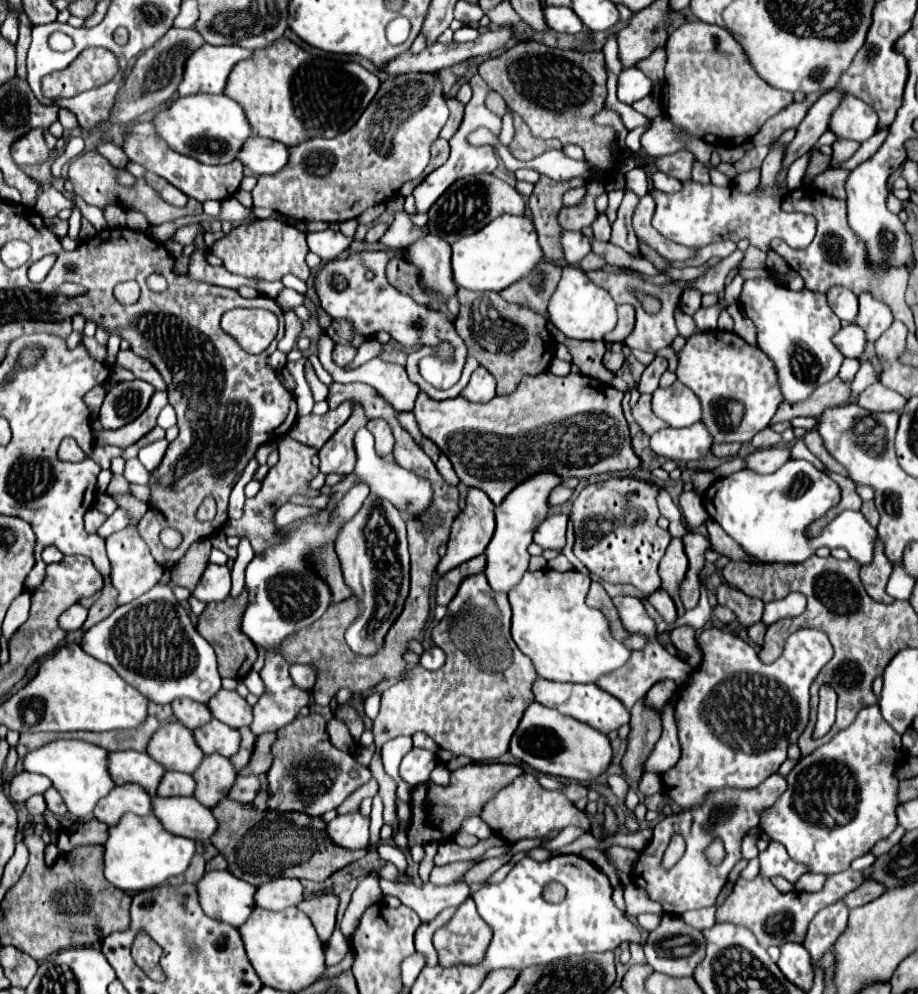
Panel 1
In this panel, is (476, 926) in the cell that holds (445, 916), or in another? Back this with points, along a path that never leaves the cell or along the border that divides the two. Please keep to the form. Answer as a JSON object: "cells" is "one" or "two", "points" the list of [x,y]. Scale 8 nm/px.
{"cells":"two","points":[[438,965],[437,951],[432,943],[433,934],[451,920],[457,913],[458,907]]}

